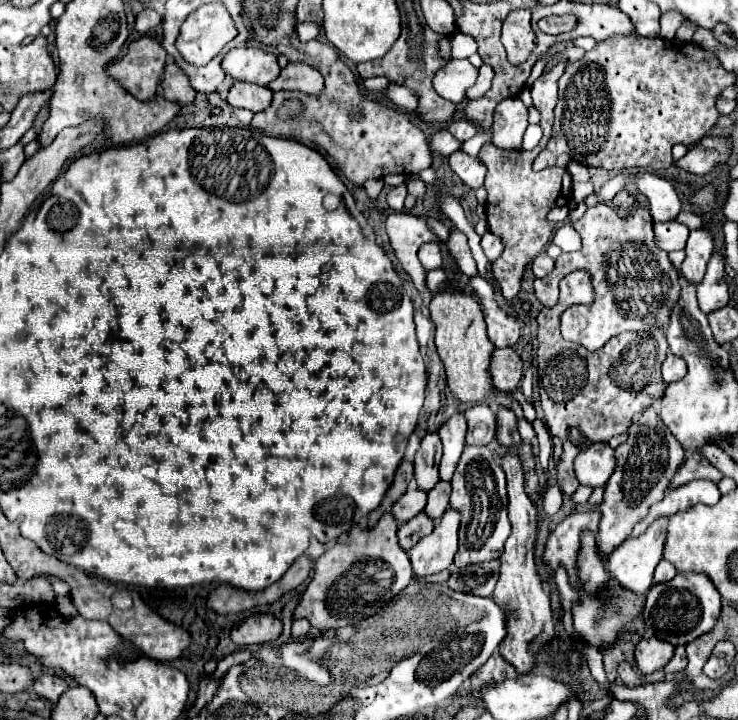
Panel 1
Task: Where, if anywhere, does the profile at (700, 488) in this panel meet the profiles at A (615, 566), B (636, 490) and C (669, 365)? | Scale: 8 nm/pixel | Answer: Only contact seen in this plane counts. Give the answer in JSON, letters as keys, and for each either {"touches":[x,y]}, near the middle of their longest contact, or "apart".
{"A":{"touches":[657,518]},"B":{"touches":[655,503]},"C":"apart"}

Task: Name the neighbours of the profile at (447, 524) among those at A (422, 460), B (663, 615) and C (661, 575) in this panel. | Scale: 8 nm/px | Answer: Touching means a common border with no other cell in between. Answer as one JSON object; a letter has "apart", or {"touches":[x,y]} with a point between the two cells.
{"A":"apart","B":"apart","C":"apart"}

